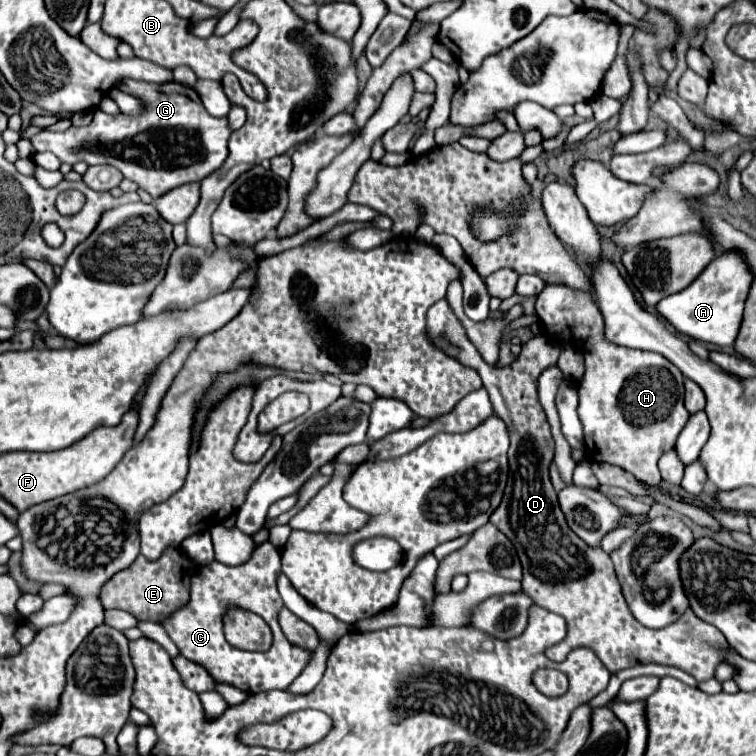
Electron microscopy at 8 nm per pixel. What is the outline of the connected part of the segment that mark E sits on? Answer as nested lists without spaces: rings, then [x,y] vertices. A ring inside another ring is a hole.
[[[169,549],[165,551],[165,555],[161,555],[161,559],[157,561],[149,561],[143,555],[139,555],[127,569],[115,573],[103,587],[101,587],[101,605],[103,609],[121,609],[127,611],[131,615],[135,615],[139,621],[153,621],[153,623],[161,623],[161,619],[169,617],[169,611],[177,611],[179,607],[183,607],[190,596],[187,596],[189,591],[191,575],[195,572],[194,563],[191,563],[179,549]]]

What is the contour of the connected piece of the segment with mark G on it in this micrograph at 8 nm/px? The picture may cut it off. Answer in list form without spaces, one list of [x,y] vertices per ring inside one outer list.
[[[123,79],[117,87],[141,99],[145,111],[141,115],[107,115],[95,111],[89,127],[69,127],[63,133],[41,131],[33,135],[29,141],[35,151],[51,151],[69,165],[79,161],[87,165],[113,165],[127,179],[151,193],[153,199],[173,187],[203,181],[225,163],[229,153],[227,139],[231,135],[227,119],[211,117],[193,87],[175,81],[159,85],[137,79]]]

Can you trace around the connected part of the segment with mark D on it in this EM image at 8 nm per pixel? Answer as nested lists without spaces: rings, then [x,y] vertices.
[[[447,299],[437,301],[427,313],[427,337],[445,355],[473,367],[483,379],[483,387],[489,391],[495,413],[507,423],[511,437],[509,447],[509,481],[505,495],[497,511],[491,515],[491,523],[503,531],[517,549],[519,561],[523,565],[523,591],[533,597],[533,601],[567,619],[567,637],[549,647],[545,653],[551,661],[563,661],[567,653],[575,647],[591,647],[597,657],[605,663],[611,673],[633,667],[637,663],[659,663],[673,665],[691,673],[697,681],[707,681],[715,677],[715,669],[725,661],[729,643],[713,625],[697,619],[693,611],[671,623],[665,629],[649,629],[637,619],[633,619],[623,595],[617,575],[613,571],[611,557],[599,547],[593,551],[589,545],[581,543],[577,535],[565,523],[563,511],[559,509],[557,493],[551,485],[549,465],[555,455],[555,441],[551,427],[547,423],[545,411],[537,399],[537,377],[541,371],[557,363],[559,343],[547,335],[537,335],[527,341],[519,357],[499,369],[487,365],[473,343],[467,339],[463,325],[453,315]]]

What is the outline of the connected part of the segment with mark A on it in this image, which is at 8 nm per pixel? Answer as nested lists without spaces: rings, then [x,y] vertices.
[[[723,251],[703,269],[703,273],[689,287],[661,299],[657,311],[677,331],[689,335],[695,341],[703,341],[723,349],[733,345],[737,339],[743,321],[745,299],[749,295],[749,287],[753,279],[755,275],[739,251]]]

